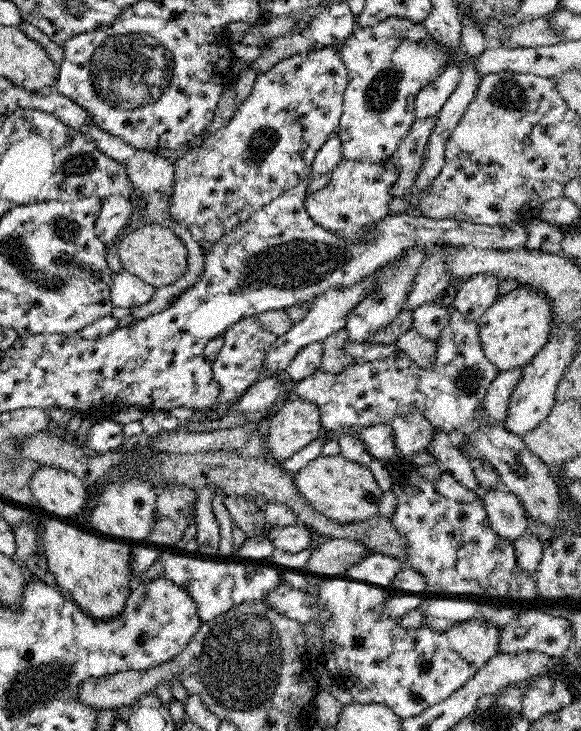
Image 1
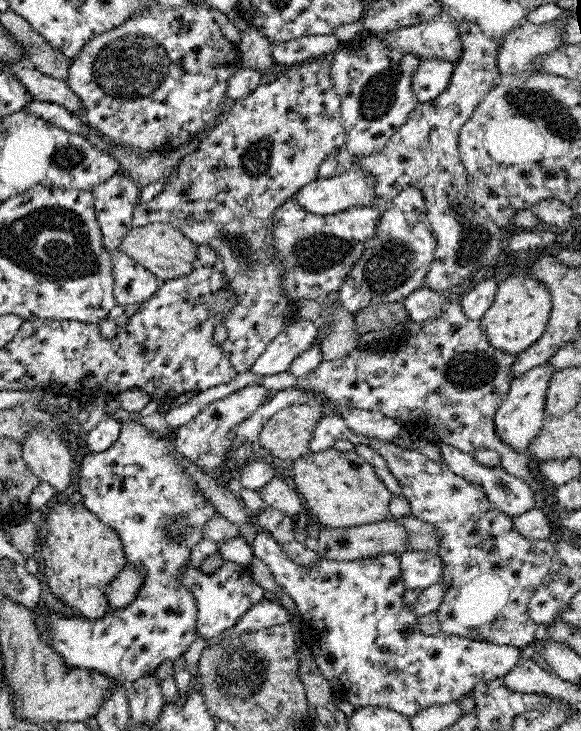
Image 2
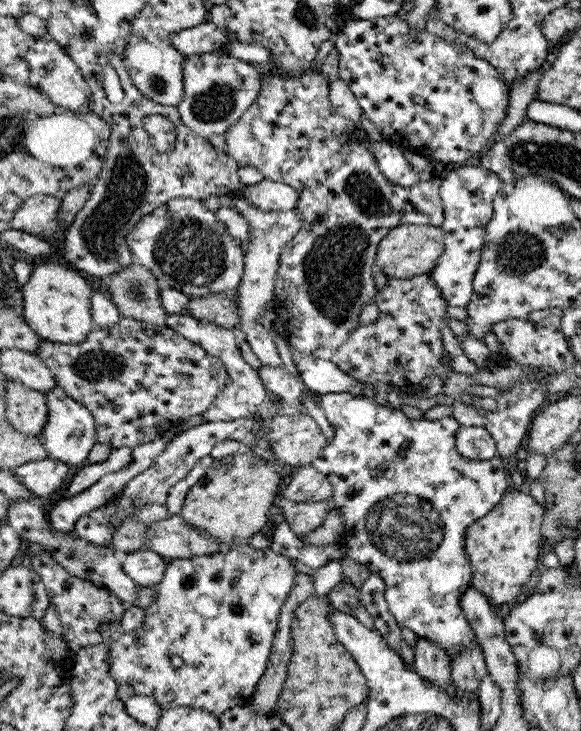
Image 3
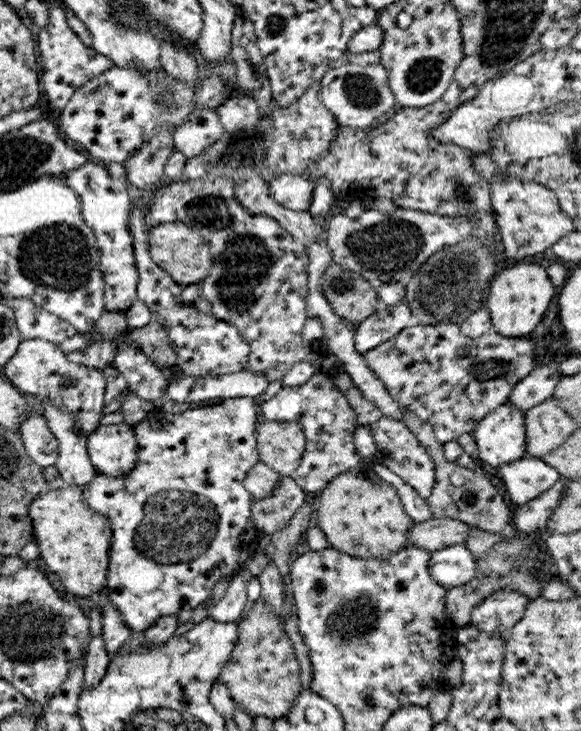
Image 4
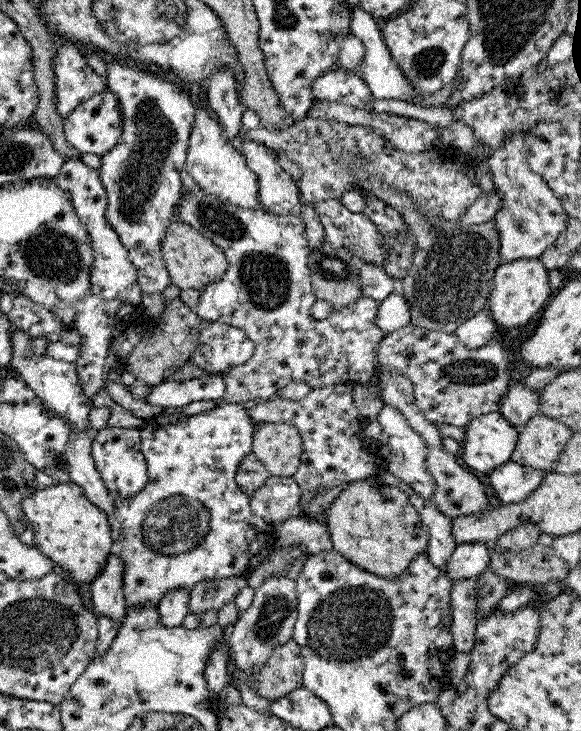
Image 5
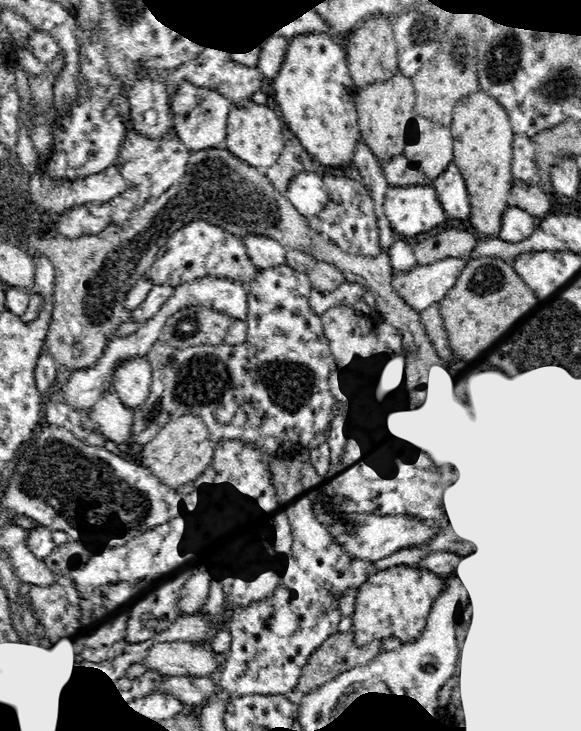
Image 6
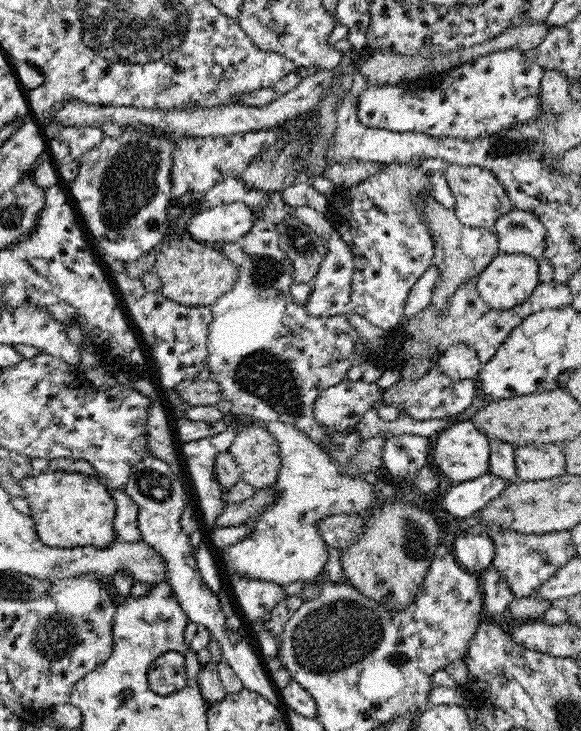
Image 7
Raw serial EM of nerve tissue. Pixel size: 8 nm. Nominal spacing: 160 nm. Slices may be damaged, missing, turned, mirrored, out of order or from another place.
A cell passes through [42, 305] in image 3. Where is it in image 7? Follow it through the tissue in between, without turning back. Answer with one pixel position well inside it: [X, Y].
[508, 281]

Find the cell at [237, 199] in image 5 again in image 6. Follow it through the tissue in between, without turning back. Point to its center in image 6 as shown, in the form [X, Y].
[112, 419]

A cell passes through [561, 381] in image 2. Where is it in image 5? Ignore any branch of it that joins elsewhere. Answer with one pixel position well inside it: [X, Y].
[540, 442]

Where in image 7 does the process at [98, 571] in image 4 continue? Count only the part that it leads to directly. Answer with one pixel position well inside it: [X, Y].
[69, 510]

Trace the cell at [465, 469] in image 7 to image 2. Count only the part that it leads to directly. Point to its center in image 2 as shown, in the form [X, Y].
[521, 415]

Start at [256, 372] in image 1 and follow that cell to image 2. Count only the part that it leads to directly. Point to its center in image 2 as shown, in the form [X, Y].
[223, 195]

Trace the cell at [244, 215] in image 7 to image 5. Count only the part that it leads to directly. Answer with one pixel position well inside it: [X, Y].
[277, 192]

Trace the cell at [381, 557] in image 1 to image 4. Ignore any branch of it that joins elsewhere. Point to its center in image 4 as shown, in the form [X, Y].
[377, 633]

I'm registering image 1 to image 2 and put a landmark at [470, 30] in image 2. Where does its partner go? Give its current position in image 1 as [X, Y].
[469, 33]

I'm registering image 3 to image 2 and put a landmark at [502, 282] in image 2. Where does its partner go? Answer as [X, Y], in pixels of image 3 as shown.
[78, 282]

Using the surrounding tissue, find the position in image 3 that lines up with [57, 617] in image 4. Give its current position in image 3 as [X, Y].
[523, 617]

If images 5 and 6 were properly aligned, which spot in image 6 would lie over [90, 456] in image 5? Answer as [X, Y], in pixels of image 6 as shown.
[337, 569]

